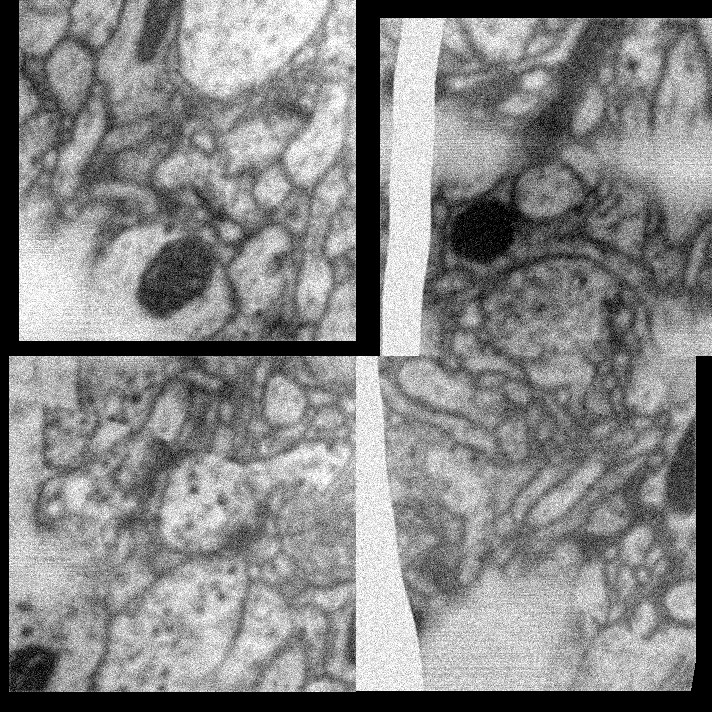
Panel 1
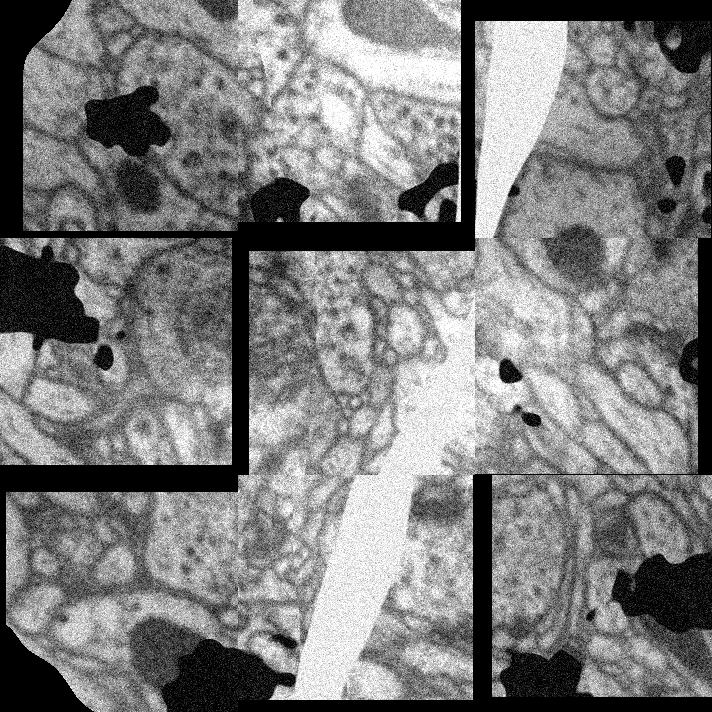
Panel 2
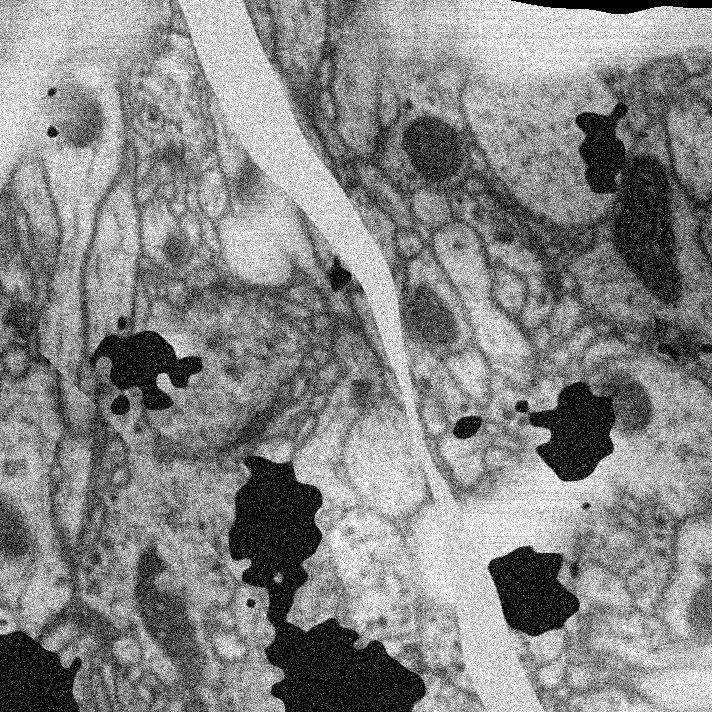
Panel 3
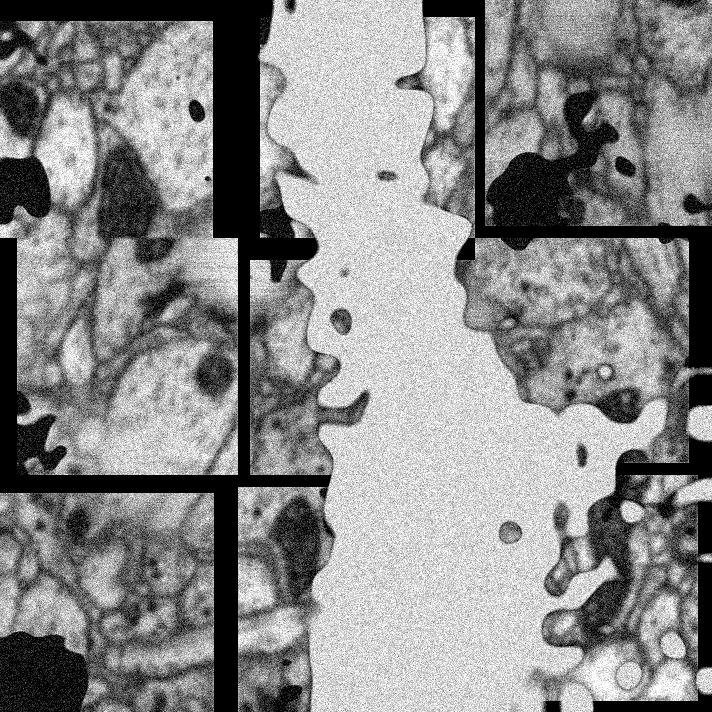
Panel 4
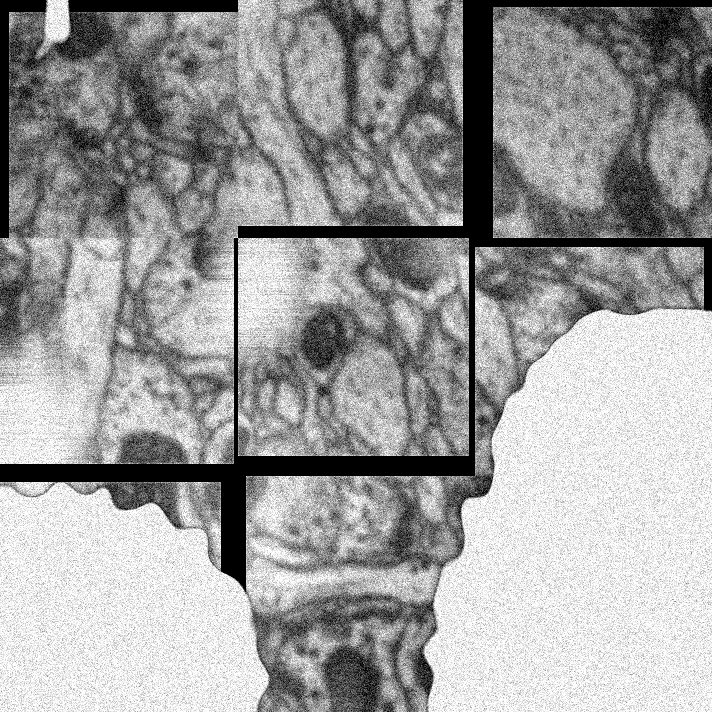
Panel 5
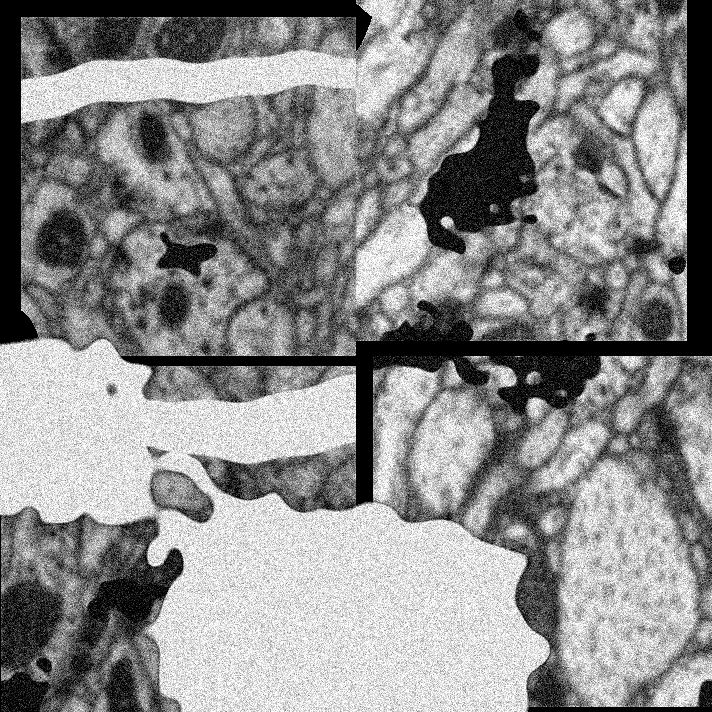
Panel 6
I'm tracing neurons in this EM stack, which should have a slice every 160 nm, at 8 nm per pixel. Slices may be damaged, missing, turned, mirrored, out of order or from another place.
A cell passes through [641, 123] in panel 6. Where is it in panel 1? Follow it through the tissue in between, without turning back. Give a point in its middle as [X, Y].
[544, 193]

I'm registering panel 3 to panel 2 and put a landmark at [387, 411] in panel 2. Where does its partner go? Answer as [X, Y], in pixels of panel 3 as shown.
[350, 476]

